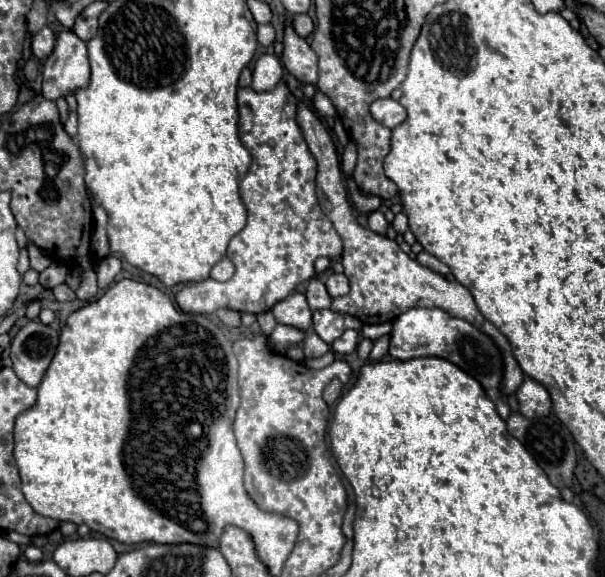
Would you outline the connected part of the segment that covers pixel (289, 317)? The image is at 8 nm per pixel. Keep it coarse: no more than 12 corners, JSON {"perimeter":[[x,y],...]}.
{"perimeter":[[291,293],[271,313],[277,323],[307,331],[311,311],[303,293]]}

